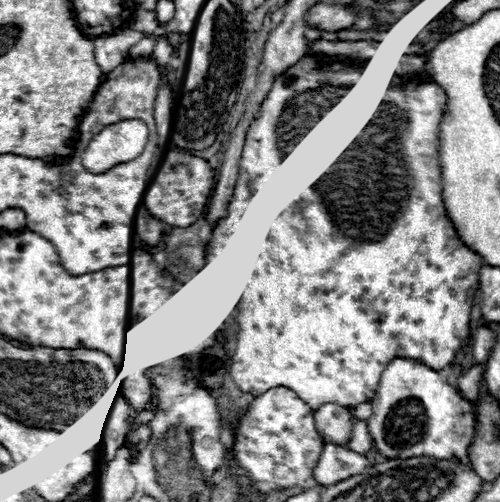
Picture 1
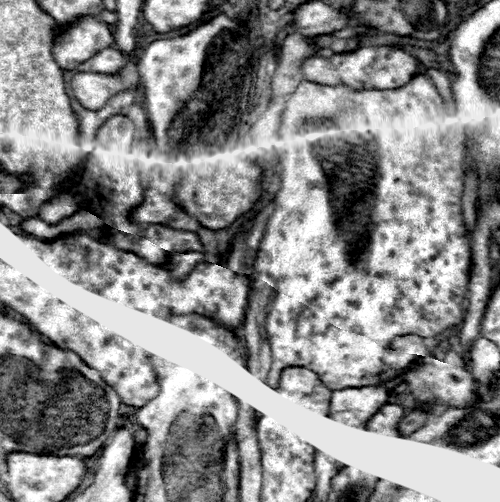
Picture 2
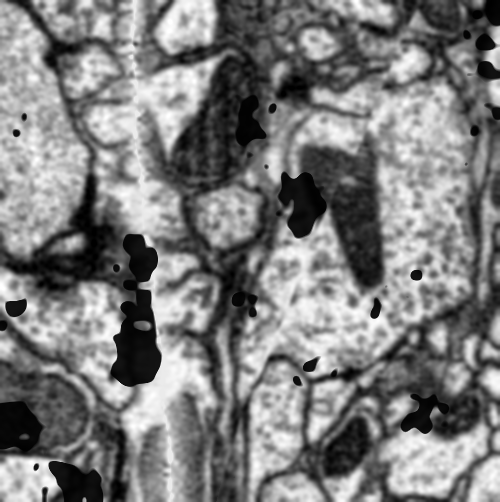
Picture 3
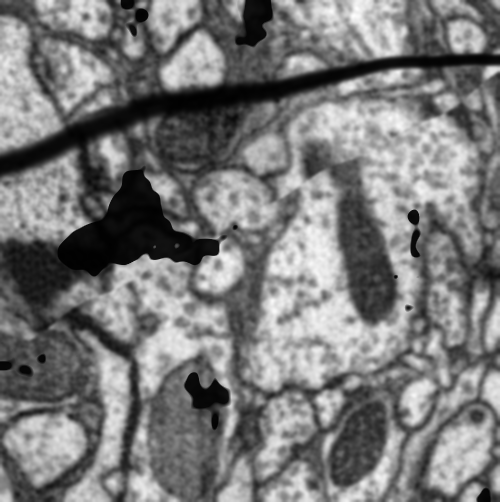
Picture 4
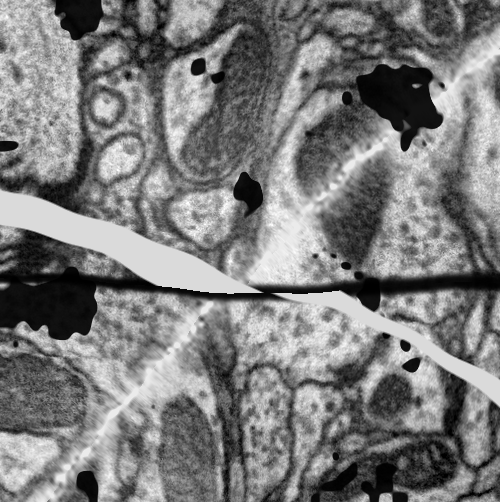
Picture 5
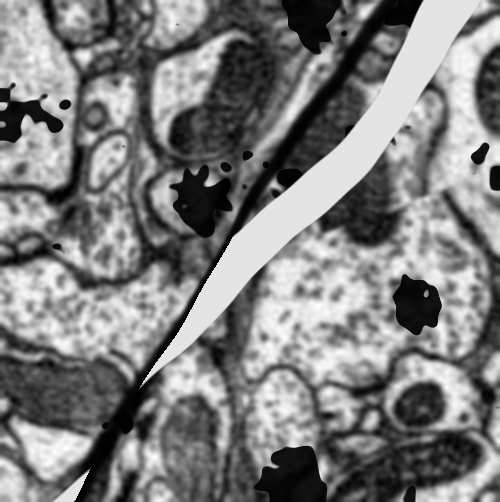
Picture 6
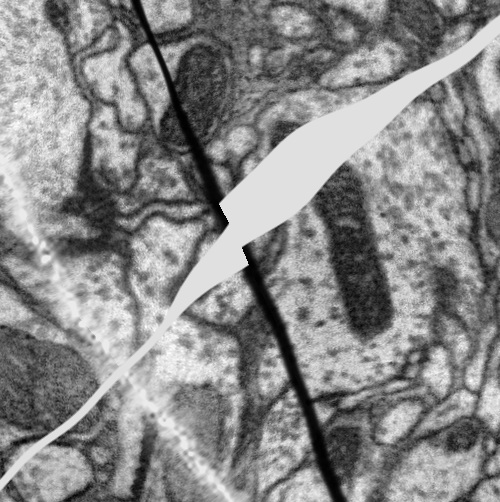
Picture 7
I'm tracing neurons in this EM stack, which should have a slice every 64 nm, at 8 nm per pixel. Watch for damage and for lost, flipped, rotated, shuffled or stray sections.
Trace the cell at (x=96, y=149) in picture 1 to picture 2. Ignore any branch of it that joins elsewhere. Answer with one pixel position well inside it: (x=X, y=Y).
(x=117, y=131)

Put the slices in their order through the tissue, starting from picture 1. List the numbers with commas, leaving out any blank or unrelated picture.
1, 6, 5, 2, 3, 7, 4

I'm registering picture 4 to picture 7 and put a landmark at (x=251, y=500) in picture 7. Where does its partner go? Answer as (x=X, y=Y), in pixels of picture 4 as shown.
(x=249, y=491)

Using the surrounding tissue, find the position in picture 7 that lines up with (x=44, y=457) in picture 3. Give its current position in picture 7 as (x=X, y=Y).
(x=62, y=447)

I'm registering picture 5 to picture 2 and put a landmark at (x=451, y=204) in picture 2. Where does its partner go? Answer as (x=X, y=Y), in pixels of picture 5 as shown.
(x=456, y=228)

